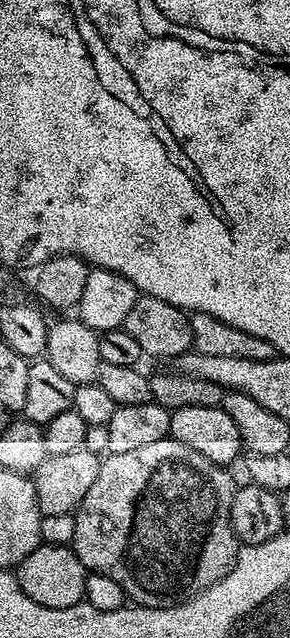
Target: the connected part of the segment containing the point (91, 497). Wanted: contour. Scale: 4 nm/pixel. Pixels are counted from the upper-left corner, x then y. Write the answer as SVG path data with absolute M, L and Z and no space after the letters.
M167 438L160 442L140 446L137 450L128 450L125 454L111 452L103 455L101 462L100 474L96 474L96 482L92 482L88 494L84 494L84 498L73 513L76 534L72 547L86 569L91 573L112 578L112 582L119 584L135 605L143 608L173 608L174 605L182 604L186 600L191 600L196 594L208 590L213 584L220 582L220 578L229 574L238 557L240 541L232 530L229 515L223 509L222 512L218 509L218 496L214 493L216 466L211 460L204 458L204 454L196 454L196 450L192 450L184 442Z

